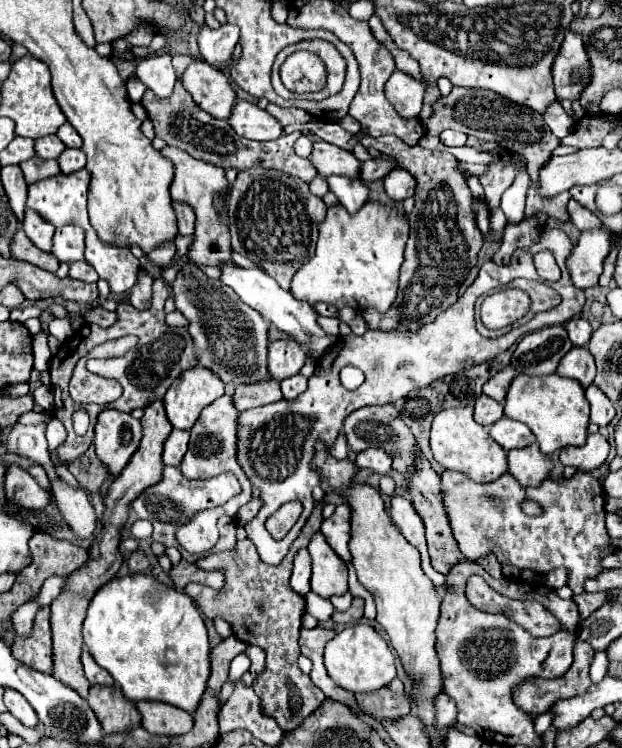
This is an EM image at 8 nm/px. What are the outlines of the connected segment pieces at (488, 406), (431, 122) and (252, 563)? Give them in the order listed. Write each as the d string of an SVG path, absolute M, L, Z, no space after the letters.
M482 394L482 396L476 398L476 404L474 404L474 420L478 420L478 424L492 426L502 416L504 416L502 404L498 404L496 400L488 398L486 394Z
M452 88L452 92L446 98L438 98L432 104L432 114L428 118L428 134L438 136L442 130L452 128L460 130L468 136L476 136L482 142L494 142L498 146L504 146L526 160L526 170L536 182L538 170L548 158L552 156L552 150L560 144L556 136L552 136L550 128L542 120L542 114L534 112L528 106L520 106L496 92L490 90L468 90L468 88Z
M316 504L314 512L310 514L308 522L304 524L300 536L294 540L290 552L278 566L268 566L256 556L256 548L252 540L242 540L238 542L238 548L234 552L218 552L218 554L208 554L206 558L200 558L196 562L198 568L202 570L224 570L226 574L226 586L224 590L216 592L208 586L186 586L184 592L196 602L196 606L204 612L208 618L224 618L230 622L234 634L248 644L256 644L264 648L266 652L266 666L262 674L254 680L252 688L254 692L262 698L264 712L268 716L274 716L278 726L284 732L294 730L296 726L302 724L306 716L310 716L326 698L324 692L314 686L308 674L302 674L296 658L300 656L300 646L298 646L298 634L302 628L302 614L306 608L306 602L300 594L292 592L288 580L292 572L292 560L294 554L300 548L306 548L312 534L320 530L322 524L322 504Z

